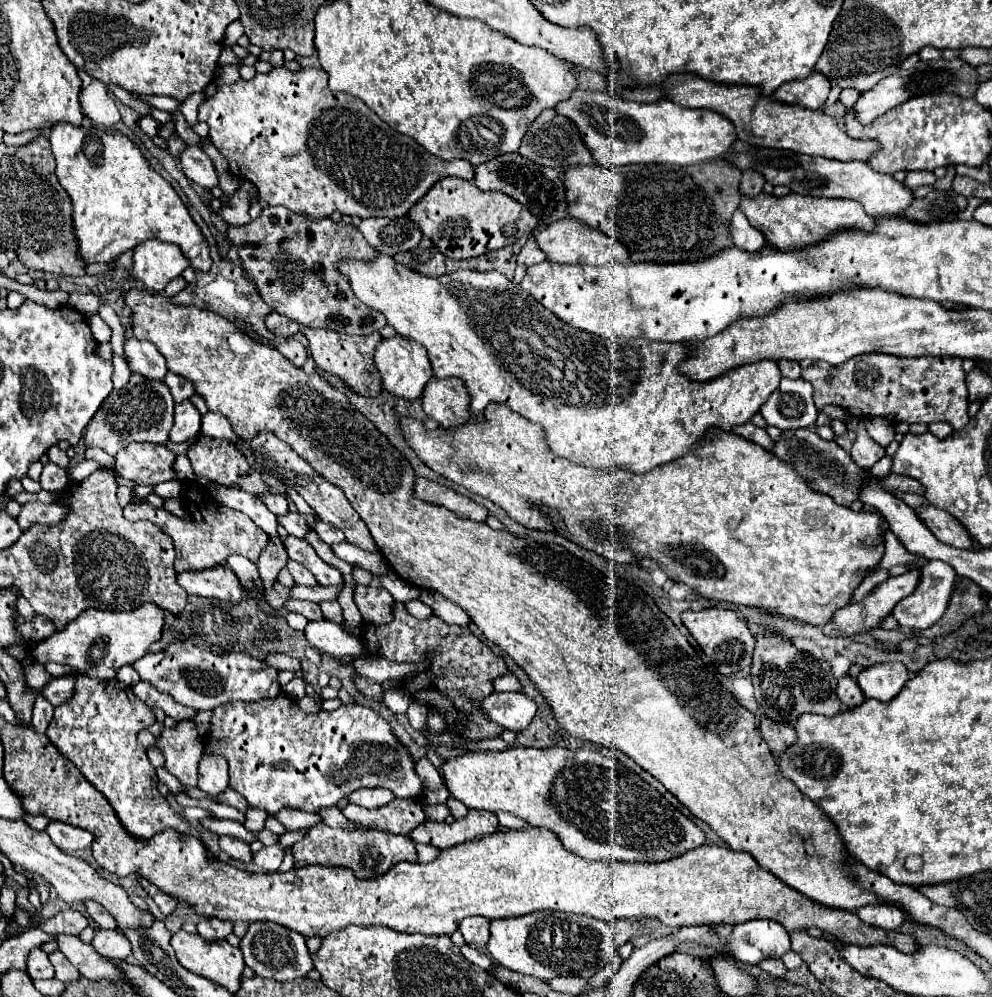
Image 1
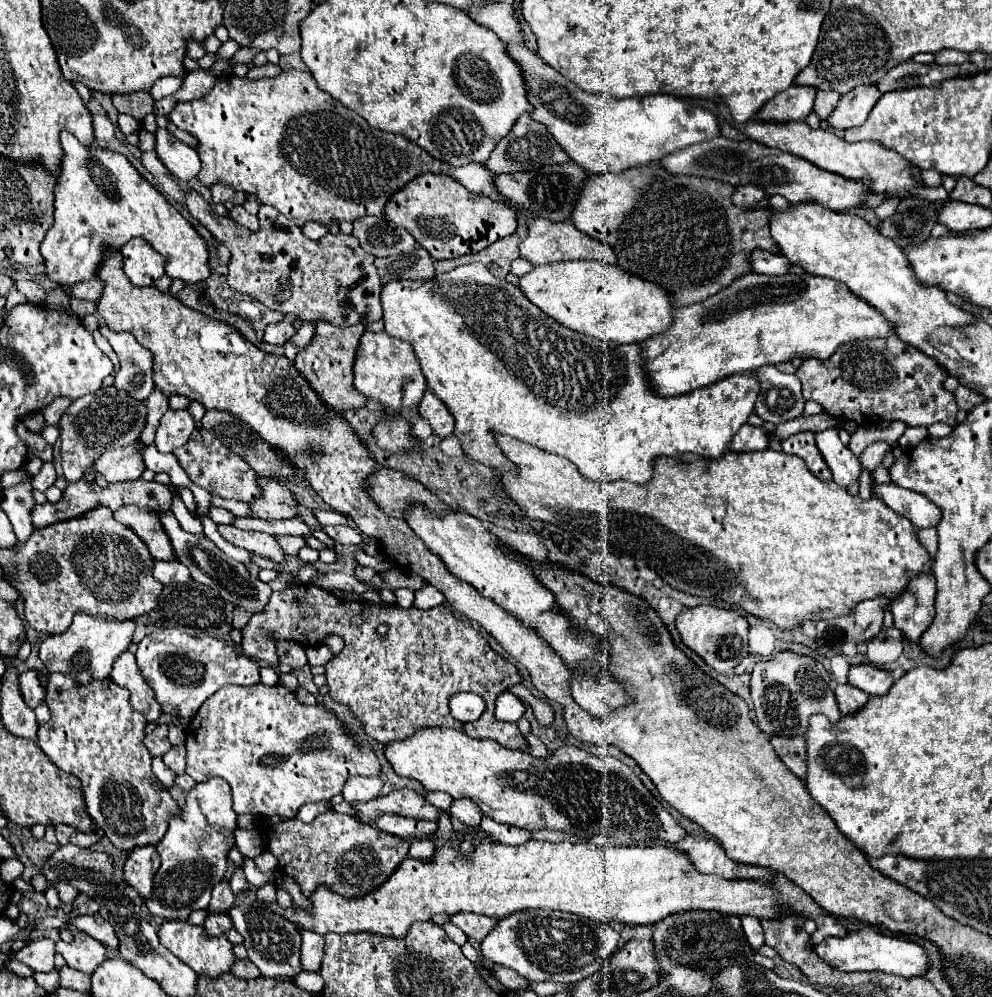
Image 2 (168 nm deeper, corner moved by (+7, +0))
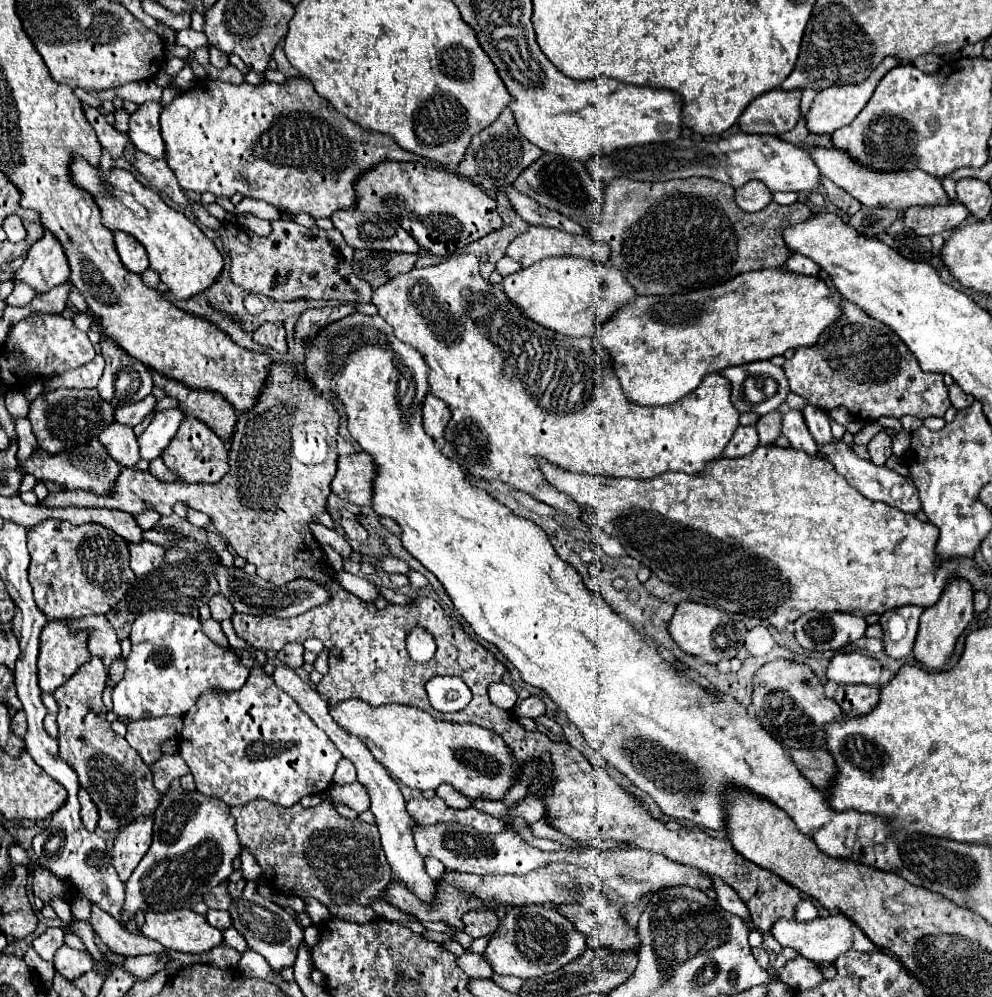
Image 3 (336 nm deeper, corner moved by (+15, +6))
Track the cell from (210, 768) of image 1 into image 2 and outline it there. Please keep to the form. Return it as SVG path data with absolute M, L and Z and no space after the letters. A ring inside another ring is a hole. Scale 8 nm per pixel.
M209 777L209 781L199 781L195 787L187 793L185 807L183 807L183 819L173 817L169 823L169 831L165 833L163 841L157 845L157 851L161 855L161 867L153 877L155 889L151 899L145 901L149 911L163 919L185 919L191 911L207 909L211 901L211 889L225 877L227 869L227 853L231 845L235 843L233 829L237 827L237 813L231 809L231 795L229 795L229 783L223 777Z

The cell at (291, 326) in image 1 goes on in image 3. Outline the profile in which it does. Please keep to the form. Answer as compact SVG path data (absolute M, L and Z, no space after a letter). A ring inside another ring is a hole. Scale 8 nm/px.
M265 323L265 325L261 325L259 329L253 331L253 341L263 345L263 347L273 347L281 355L287 353L283 323Z

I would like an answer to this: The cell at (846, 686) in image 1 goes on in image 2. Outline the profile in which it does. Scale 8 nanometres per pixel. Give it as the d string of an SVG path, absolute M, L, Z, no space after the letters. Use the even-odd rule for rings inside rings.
M847 683L835 687L835 697L837 697L839 709L841 709L843 715L855 713L857 709L861 709L869 701L869 695L867 693L863 693L861 689L855 689L855 687L847 685Z

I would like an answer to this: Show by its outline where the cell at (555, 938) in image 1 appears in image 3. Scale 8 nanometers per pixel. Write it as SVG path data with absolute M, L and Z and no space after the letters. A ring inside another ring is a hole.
M523 905L507 911L505 919L499 923L497 931L493 933L485 949L485 959L489 961L491 969L499 975L515 975L521 979L531 979L557 971L565 963L581 955L585 949L587 949L585 937L577 933L575 927L553 907Z

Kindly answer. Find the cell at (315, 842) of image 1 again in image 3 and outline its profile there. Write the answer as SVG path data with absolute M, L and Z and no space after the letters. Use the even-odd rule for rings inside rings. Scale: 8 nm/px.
M255 799L253 803L245 803L245 807L231 807L229 811L235 817L235 829L241 845L247 847L247 851L261 865L263 877L273 891L311 897L327 907L347 903L371 905L371 901L375 901L379 893L391 883L391 871L381 851L377 827L361 823L359 819L341 817L327 801L321 801L315 807L303 807L301 803L295 803L293 807L277 807L277 803Z

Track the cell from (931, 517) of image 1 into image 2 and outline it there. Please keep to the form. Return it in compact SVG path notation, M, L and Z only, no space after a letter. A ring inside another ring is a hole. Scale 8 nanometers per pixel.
M893 483L877 485L875 493L883 499L883 503L887 507L891 507L895 513L903 515L905 519L909 519L919 529L935 527L941 521L941 509L937 509L937 505L931 503L925 495L907 491Z

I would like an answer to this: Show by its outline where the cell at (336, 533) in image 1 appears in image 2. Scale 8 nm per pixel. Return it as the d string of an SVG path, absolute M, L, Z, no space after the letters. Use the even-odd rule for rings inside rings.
M337 525L337 527L323 527L323 531L335 541L335 543L341 543L341 545L359 545L363 539L361 535L351 529L349 525Z

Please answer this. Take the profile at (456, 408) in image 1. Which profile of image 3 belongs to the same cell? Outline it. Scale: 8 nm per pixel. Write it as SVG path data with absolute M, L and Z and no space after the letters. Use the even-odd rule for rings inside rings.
M429 393L425 397L425 403L423 403L423 427L425 427L425 431L431 437L439 439L439 437L443 437L443 429L449 423L449 419L451 419L449 407L441 399L437 399L435 395Z

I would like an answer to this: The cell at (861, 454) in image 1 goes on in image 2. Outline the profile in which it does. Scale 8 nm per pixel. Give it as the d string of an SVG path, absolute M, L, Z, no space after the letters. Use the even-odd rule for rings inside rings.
M877 441L877 443L871 443L861 455L859 455L859 461L861 465L867 469L867 471L873 471L875 467L881 465L885 453L889 451L891 447L885 443L885 441Z

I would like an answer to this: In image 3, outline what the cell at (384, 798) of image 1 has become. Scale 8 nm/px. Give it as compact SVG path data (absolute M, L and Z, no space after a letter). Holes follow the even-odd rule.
M343 757L337 763L337 771L333 775L333 783L335 785L345 785L345 783L353 783L353 781L355 781L355 767L353 767L353 763L349 759Z

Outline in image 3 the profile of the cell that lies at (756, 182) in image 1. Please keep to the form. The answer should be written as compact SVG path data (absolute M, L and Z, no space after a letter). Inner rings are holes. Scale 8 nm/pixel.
M749 181L735 191L735 201L741 209L755 213L761 211L771 201L771 191L761 181Z

